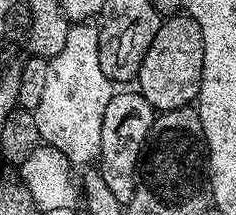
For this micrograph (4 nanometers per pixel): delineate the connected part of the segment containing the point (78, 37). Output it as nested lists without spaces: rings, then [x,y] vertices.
[[[92,23],[73,24],[60,53],[49,60],[42,100],[33,111],[43,142],[64,153],[78,167],[95,162],[100,149],[100,128],[108,101],[114,94],[112,81],[99,63],[99,31]]]

